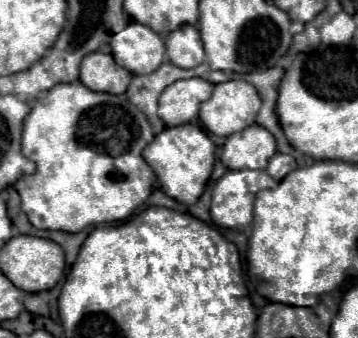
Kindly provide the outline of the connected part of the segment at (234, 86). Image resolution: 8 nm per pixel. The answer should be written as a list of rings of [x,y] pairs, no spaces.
[[[232,79],[214,85],[212,97],[200,105],[202,125],[218,137],[228,137],[254,125],[262,101],[248,81]]]

